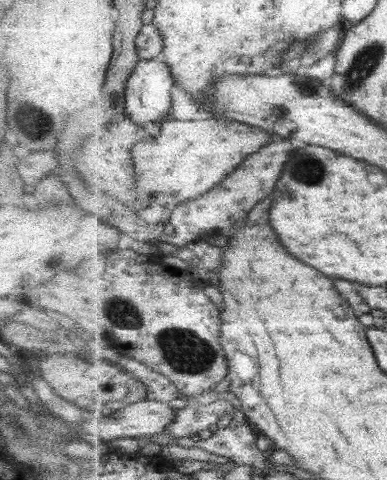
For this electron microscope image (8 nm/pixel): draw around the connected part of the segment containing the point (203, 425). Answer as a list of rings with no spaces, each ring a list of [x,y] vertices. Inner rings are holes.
[[[217,400],[206,406],[192,402],[183,409],[175,409],[174,422],[167,426],[164,434],[180,440],[192,437],[199,431],[209,429],[211,424],[218,425],[223,415],[232,415],[233,408],[227,400]]]

